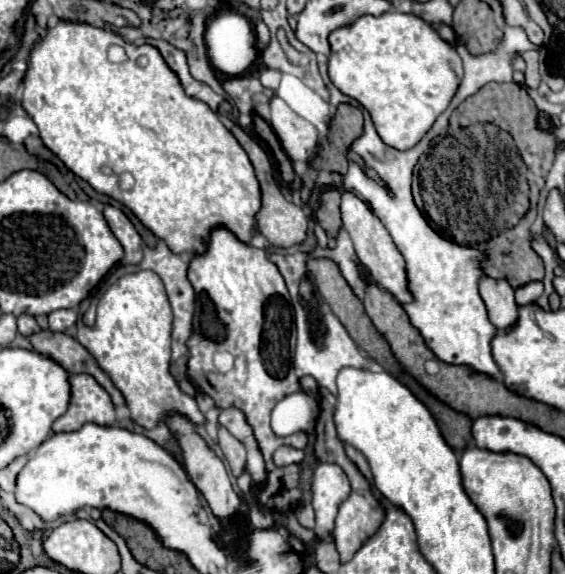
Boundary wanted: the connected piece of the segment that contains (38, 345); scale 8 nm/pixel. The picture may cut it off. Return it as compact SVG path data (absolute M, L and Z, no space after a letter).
M40 330L36 334L30 336L32 348L40 354L46 354L50 358L54 358L56 362L60 362L68 372L72 374L92 374L112 396L114 404L120 406L124 404L122 394L114 388L112 380L98 368L96 360L92 358L90 352L86 352L86 348L82 344L78 344L78 340L74 340L72 336L64 334L64 332L52 332L52 330Z

